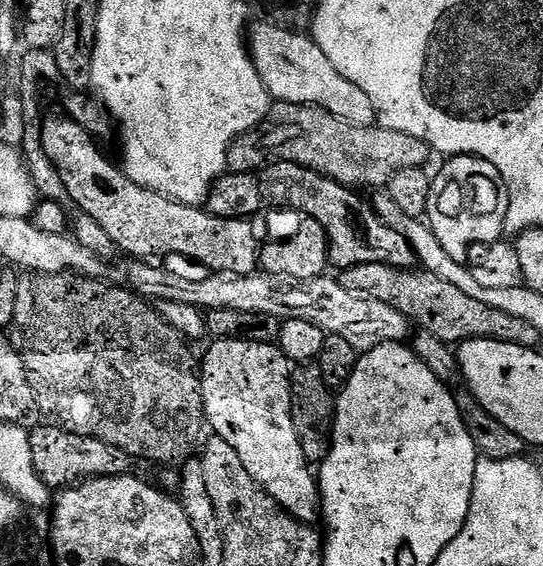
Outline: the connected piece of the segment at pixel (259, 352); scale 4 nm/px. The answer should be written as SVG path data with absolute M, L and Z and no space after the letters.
M217 338L212 343L199 364L208 427L213 427L215 435L239 454L247 474L268 496L275 498L284 512L305 524L313 524L319 516L319 480L303 454L295 430L295 384L289 381L291 362L277 344L228 338Z

